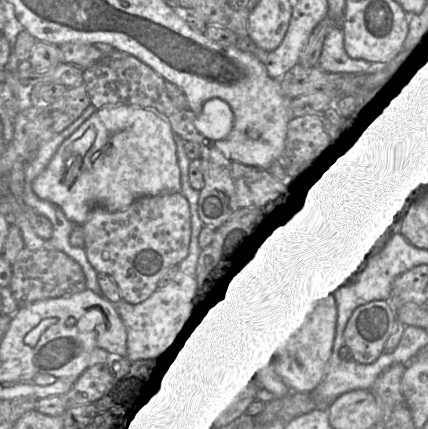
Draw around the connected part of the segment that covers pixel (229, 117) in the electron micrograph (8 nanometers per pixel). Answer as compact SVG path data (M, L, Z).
M219 98L207 100L195 120L197 130L213 141L224 139L233 127L234 114L230 106Z

